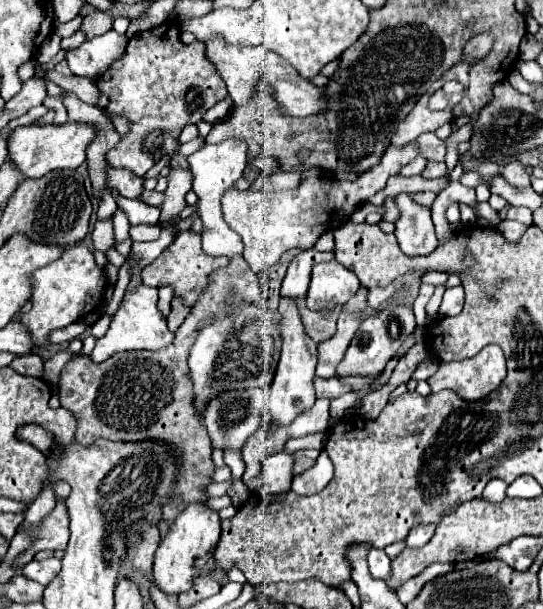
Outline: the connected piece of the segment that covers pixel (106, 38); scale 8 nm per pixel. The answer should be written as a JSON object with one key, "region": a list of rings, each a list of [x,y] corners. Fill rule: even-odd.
{"region":[[[114,30],[100,34],[92,40],[86,40],[78,48],[68,52],[68,68],[76,76],[98,78],[98,74],[102,74],[102,70],[106,70],[110,62],[124,54],[126,42],[128,38],[116,34]]]}

